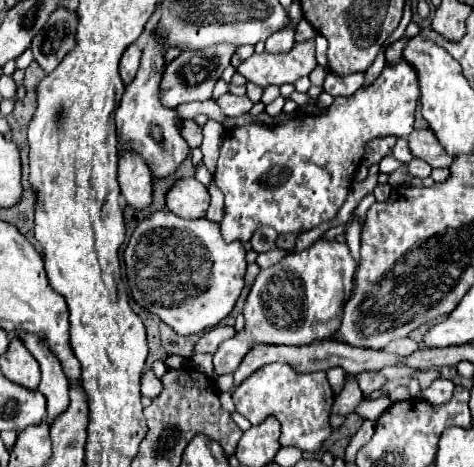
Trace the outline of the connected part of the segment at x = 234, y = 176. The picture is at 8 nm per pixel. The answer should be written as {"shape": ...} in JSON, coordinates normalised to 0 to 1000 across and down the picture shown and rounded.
{"shape":[[[846,124],[838,137],[812,137],[791,176],[757,188],[745,206],[711,206],[677,248],[627,244],[614,257],[580,270],[492,274],[470,300],[466,334],[449,373],[462,407],[475,415],[475,463],[462,480],[470,510],[479,518],[521,518],[530,514],[534,497],[555,484],[572,484],[589,501],[631,505],[681,475],[698,475],[732,428],[741,381],[770,334],[770,313],[787,296],[825,287],[859,296],[863,283],[871,283],[884,201],[880,150],[854,124]]]}

